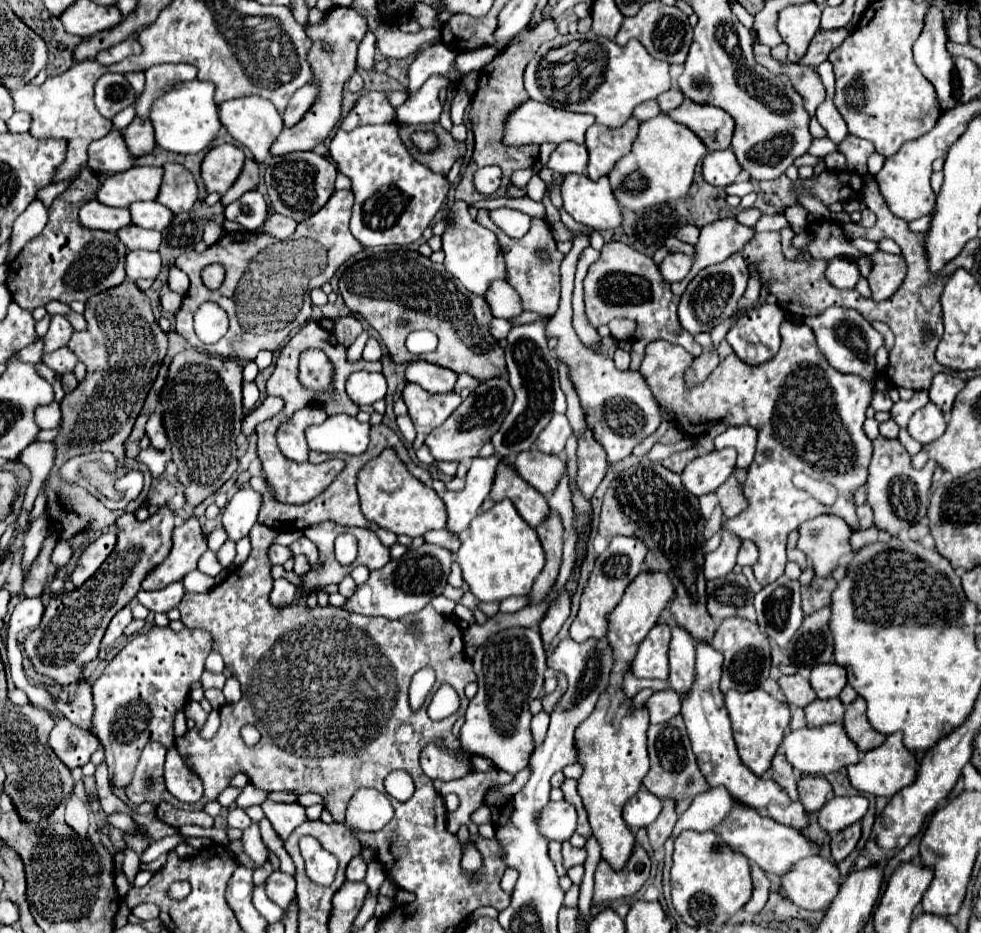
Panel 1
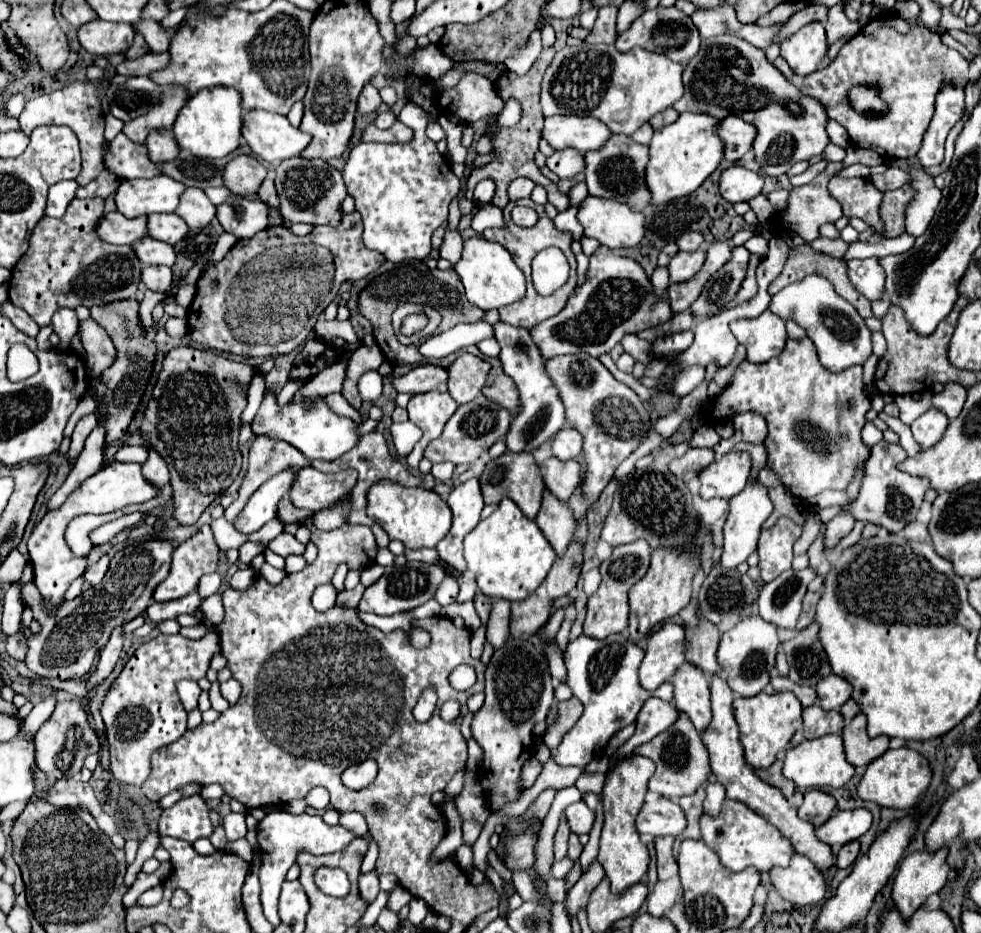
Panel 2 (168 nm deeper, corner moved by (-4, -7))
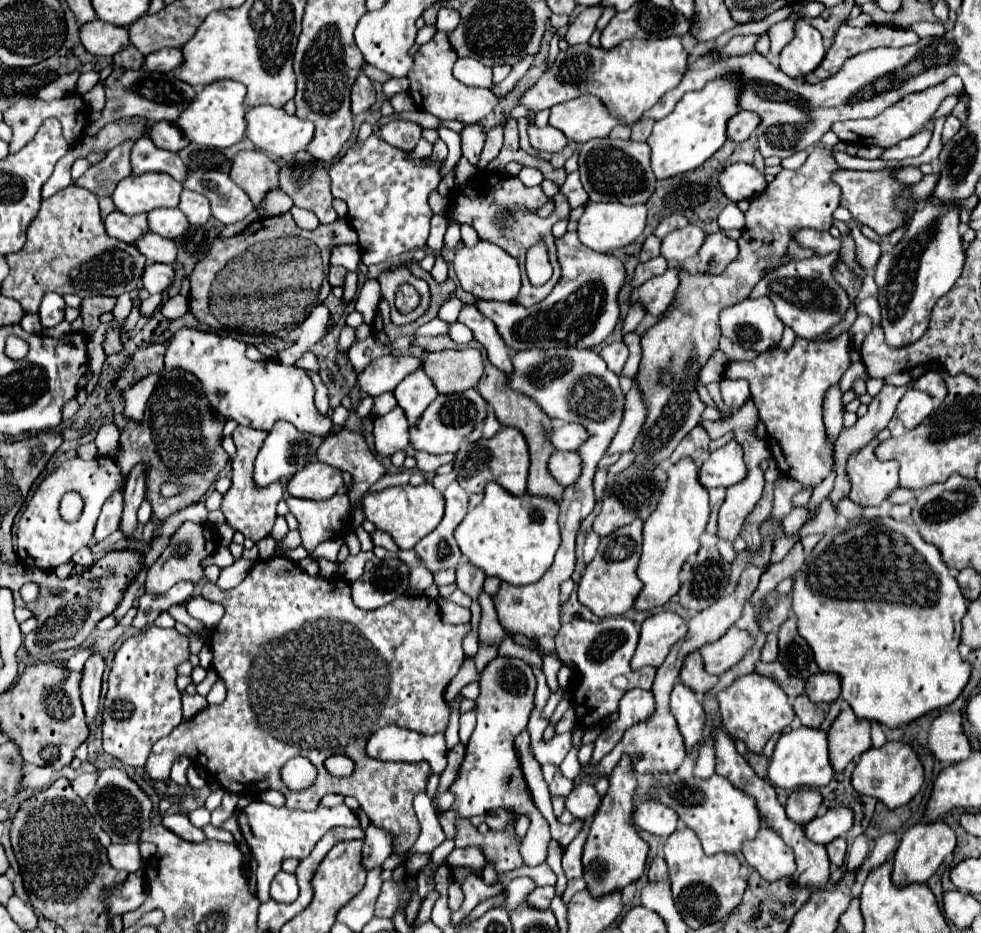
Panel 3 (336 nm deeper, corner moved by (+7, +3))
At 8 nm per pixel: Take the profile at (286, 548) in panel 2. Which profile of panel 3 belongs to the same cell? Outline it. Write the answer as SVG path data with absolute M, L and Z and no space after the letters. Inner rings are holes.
M237 427L233 431L233 441L237 447L237 455L233 457L233 477L231 477L231 489L223 495L221 511L231 527L235 531L241 531L245 537L253 539L255 543L269 537L273 523L277 519L277 504L284 497L284 486L280 481L272 483L265 489L255 489L253 485L253 463L261 449L261 441L265 441L265 431L249 429L249 427Z

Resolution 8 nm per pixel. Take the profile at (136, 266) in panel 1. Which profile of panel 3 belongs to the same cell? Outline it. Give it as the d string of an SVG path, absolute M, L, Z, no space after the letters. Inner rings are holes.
M147 263L145 273L141 277L141 285L153 295L163 293L173 281L173 267L165 263Z

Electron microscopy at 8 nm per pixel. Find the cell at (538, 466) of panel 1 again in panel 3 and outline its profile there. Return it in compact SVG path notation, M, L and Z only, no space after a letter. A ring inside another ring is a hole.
M555 451L553 457L549 457L549 473L563 487L575 483L579 479L579 475L581 475L581 459L579 459L579 455L577 453Z

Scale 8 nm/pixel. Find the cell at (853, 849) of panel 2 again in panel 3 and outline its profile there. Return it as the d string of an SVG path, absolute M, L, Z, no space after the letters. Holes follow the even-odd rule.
M837 837L835 841L831 841L827 845L827 851L829 851L829 861L837 867L843 865L843 859L845 859L845 839L843 837Z

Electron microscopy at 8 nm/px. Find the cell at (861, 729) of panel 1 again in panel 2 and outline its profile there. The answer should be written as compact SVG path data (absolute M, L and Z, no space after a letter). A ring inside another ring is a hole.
M858 713L852 723L842 733L844 739L844 755L848 763L854 767L864 767L872 759L880 757L888 749L888 741L872 741L866 733L866 719Z

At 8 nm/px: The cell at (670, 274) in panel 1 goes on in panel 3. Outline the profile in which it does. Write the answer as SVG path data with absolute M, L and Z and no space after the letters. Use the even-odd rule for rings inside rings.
M687 225L683 229L669 233L661 241L661 255L667 261L683 263L685 259L693 257L699 251L699 247L703 245L703 239L705 239L705 233L701 229L697 229L695 225Z

